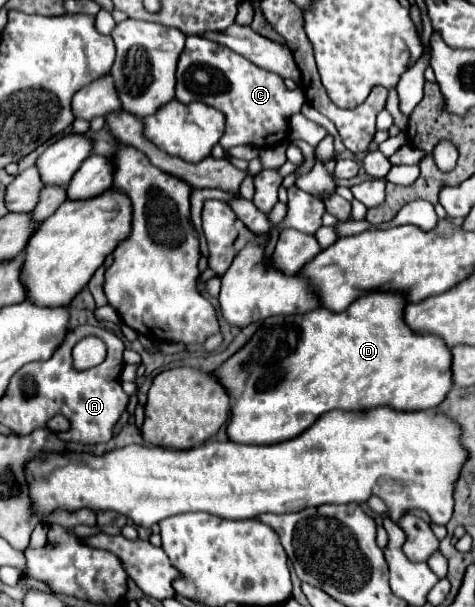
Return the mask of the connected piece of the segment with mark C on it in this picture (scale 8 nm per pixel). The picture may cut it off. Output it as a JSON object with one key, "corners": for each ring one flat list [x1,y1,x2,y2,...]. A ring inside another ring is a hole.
{"corners":[[187,37,177,63,175,99,185,105,201,101,219,109,225,115,225,133,219,145,227,151,235,145,253,145,261,149,285,141,289,135,289,119,301,111,305,93,301,87,289,91,279,75,253,65,223,45,203,37]]}

